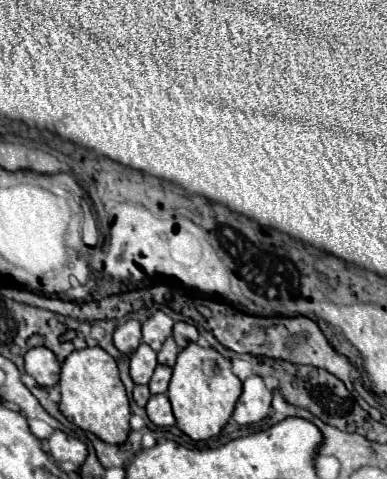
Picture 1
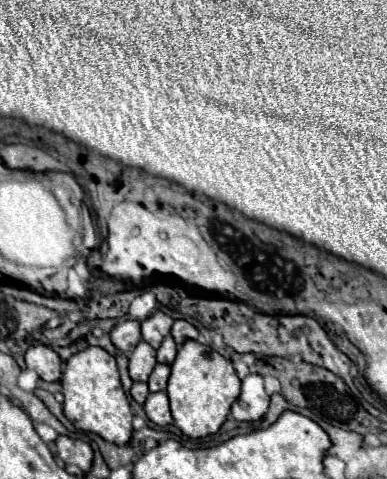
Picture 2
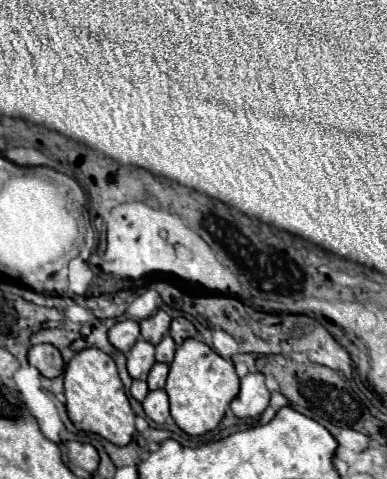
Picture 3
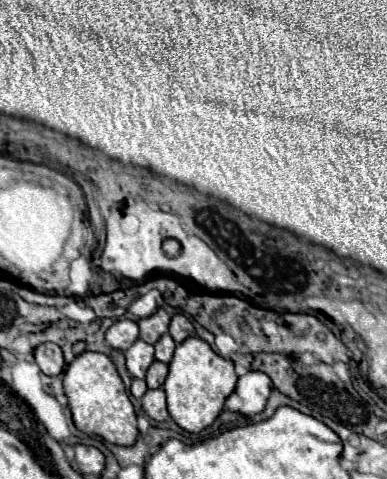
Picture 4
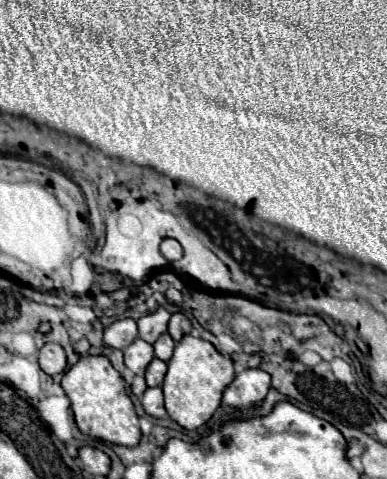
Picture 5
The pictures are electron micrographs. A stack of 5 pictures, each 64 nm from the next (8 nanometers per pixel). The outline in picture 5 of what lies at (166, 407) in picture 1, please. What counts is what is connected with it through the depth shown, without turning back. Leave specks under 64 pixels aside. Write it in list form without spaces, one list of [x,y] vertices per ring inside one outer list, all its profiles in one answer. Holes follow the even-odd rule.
[[[148,388],[142,396],[142,406],[144,406],[146,414],[152,418],[168,418],[168,412],[164,408],[162,388]]]

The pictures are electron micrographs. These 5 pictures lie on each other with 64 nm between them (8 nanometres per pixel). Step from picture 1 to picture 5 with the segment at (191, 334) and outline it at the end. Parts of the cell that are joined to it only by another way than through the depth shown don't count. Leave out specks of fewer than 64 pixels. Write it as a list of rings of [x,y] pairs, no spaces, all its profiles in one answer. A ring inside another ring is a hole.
[[[182,312],[172,314],[170,324],[168,324],[168,334],[174,338],[174,342],[180,342],[182,336],[190,334],[190,330],[192,330],[192,324],[190,324],[190,320]]]

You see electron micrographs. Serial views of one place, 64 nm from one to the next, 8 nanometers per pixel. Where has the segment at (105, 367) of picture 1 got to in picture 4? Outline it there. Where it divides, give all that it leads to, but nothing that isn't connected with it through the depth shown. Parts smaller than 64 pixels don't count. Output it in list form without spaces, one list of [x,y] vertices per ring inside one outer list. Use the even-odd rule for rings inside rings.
[[[82,352],[76,356],[64,372],[64,392],[72,412],[72,420],[80,432],[102,436],[106,442],[118,446],[132,446],[138,428],[134,406],[126,394],[124,382],[116,372],[114,362],[100,352]]]

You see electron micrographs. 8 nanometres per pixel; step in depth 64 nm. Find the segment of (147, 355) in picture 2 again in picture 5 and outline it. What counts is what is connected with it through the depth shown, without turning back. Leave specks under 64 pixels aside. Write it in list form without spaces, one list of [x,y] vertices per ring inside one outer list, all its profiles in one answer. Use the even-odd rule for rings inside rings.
[[[136,338],[126,350],[124,350],[124,362],[126,366],[136,374],[136,376],[144,376],[146,366],[152,362],[154,358],[154,348],[152,344]]]

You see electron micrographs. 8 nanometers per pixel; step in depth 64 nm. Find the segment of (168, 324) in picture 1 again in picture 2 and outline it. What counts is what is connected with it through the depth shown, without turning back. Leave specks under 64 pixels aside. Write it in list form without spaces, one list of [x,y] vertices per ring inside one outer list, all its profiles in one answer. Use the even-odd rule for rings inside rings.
[[[156,310],[146,320],[142,320],[142,340],[148,342],[152,348],[158,348],[162,344],[162,340],[170,334],[172,324],[174,324],[174,320],[170,316]]]

